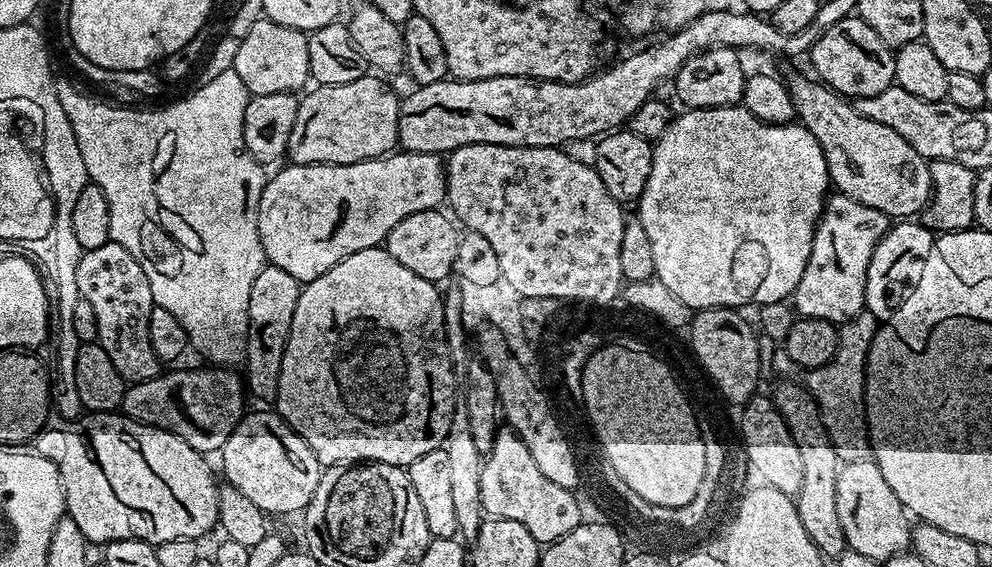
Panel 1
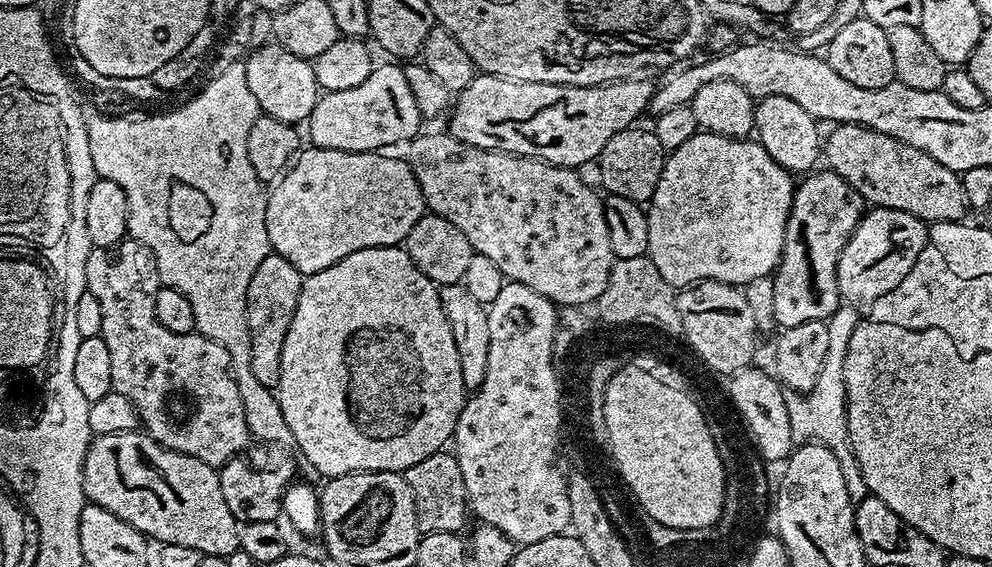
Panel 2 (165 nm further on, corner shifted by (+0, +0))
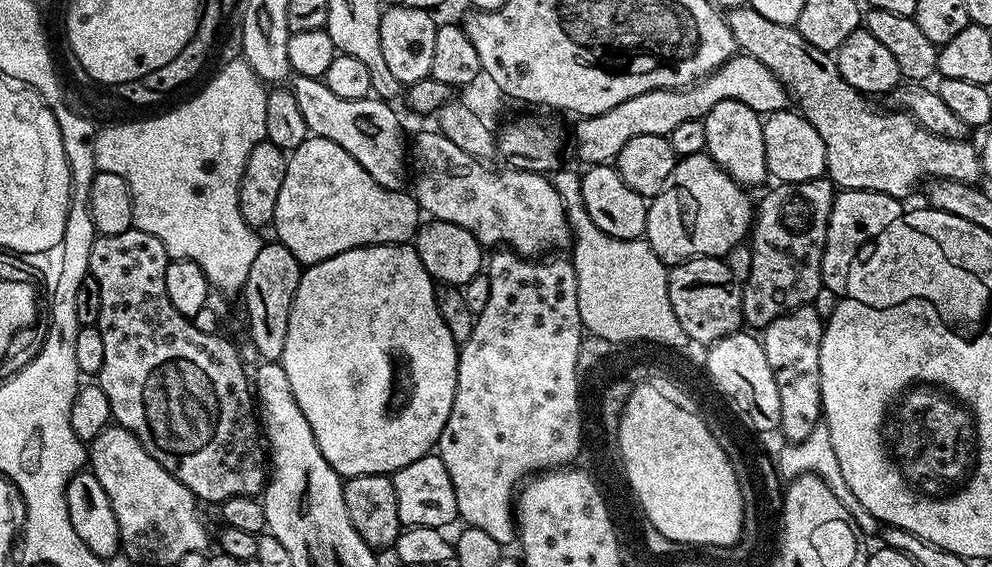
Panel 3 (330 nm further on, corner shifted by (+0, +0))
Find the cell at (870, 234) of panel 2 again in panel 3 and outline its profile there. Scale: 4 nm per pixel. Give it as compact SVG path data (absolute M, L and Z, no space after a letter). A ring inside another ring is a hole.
M874 190L837 191L832 198L830 222L826 230L826 242L822 250L822 266L820 267L820 283L830 291L842 294L846 279L846 270L850 270L850 258L858 252L862 242L876 237L899 218L902 211L901 201L890 194L882 194Z

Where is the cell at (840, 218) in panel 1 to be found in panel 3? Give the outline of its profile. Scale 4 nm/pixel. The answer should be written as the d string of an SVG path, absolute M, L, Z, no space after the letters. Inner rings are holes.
M821 178L801 184L777 183L761 200L754 212L750 229L753 254L750 276L742 284L742 314L744 324L752 330L762 330L774 318L796 308L811 305L821 288L820 267L834 185Z

